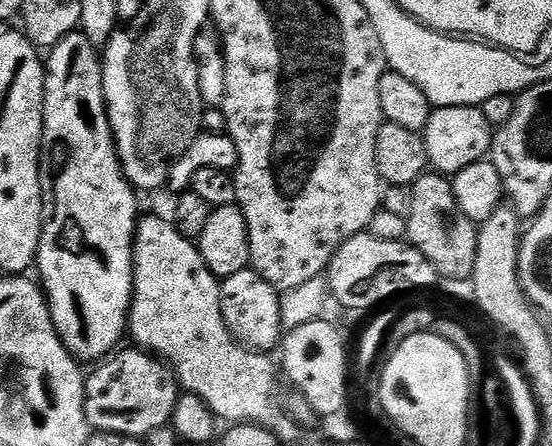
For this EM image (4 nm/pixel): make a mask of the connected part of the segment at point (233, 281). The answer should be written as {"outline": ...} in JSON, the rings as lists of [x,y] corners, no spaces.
{"outline":[[[248,267],[221,281],[221,311],[223,322],[240,345],[256,351],[271,351],[280,344],[285,330],[281,321],[280,290],[275,289],[254,269]]]}

